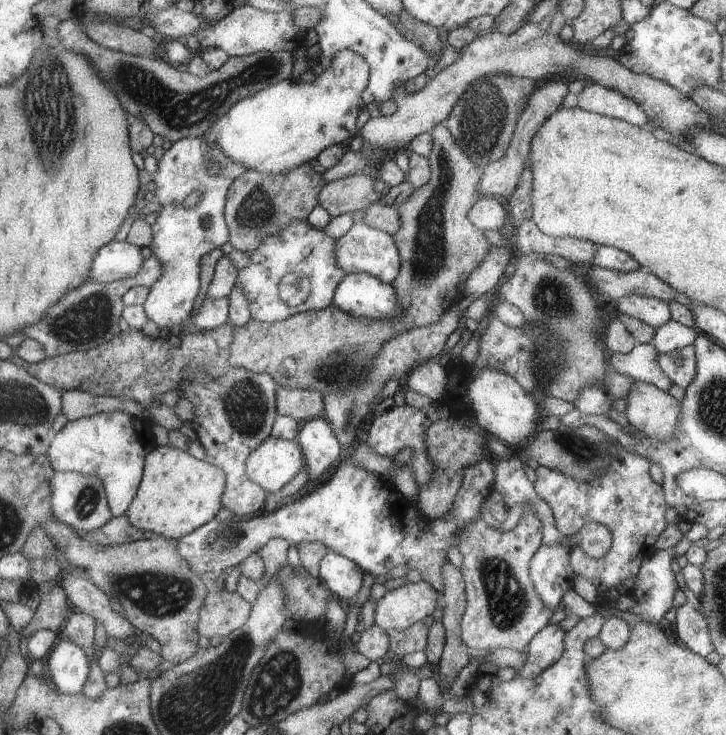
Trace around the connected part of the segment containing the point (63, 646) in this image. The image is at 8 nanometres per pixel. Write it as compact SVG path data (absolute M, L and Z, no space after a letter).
M60 641L50 652L46 666L58 690L77 695L82 693L88 674L92 672L90 661L91 657L81 646L72 641Z

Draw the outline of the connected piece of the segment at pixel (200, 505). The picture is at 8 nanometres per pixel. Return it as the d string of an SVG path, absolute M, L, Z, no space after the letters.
M170 444L158 445L145 458L144 476L126 516L140 530L177 540L217 516L222 510L226 482L220 467L206 460L200 462Z

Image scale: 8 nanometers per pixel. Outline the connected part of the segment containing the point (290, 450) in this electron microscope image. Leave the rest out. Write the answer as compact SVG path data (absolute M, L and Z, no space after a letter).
M270 436L249 454L247 475L266 492L278 495L280 488L304 468L302 451L294 441Z

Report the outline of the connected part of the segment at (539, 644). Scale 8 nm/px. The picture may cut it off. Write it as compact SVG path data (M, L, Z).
M548 623L527 644L527 660L517 674L524 678L542 674L562 656L564 649L565 631L558 623Z

